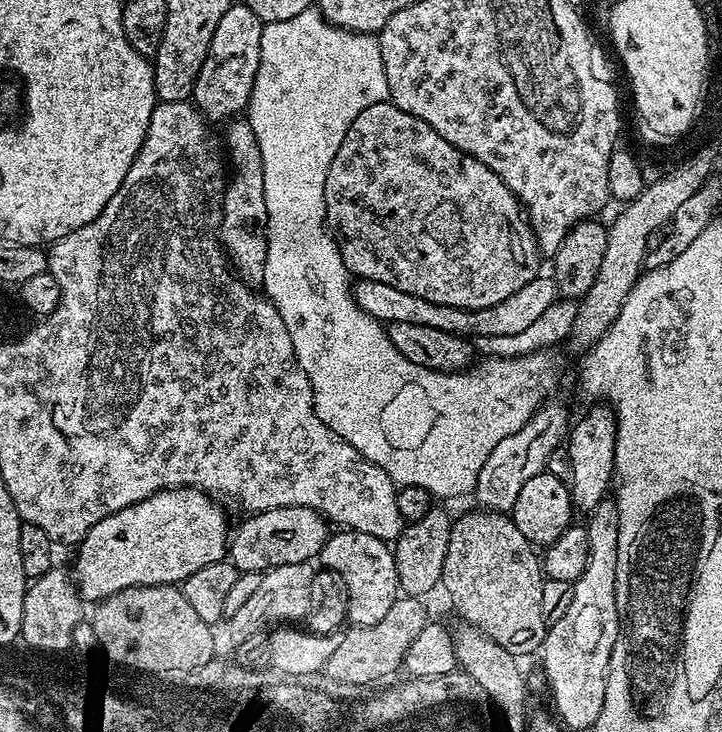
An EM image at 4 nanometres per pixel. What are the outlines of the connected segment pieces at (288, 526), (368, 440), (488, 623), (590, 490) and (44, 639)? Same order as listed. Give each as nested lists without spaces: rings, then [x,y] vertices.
[[[271,508],[265,512],[249,515],[240,525],[235,525],[230,536],[227,559],[231,560],[237,573],[270,572],[278,566],[290,566],[307,560],[315,561],[320,555],[322,546],[328,541],[330,524],[320,513],[312,508]]]
[[[315,7],[302,10],[302,14],[294,14],[294,18],[276,20],[272,24],[265,24],[262,30],[262,46],[260,47],[260,61],[258,62],[258,74],[254,78],[254,90],[252,97],[248,100],[246,119],[249,126],[254,130],[258,138],[258,150],[262,150],[262,170],[264,171],[264,185],[266,186],[266,214],[268,215],[268,249],[266,250],[266,274],[262,285],[263,295],[276,307],[278,314],[282,314],[282,322],[286,322],[286,330],[290,334],[290,342],[294,346],[294,354],[306,370],[312,387],[312,401],[314,410],[322,422],[334,434],[338,434],[346,442],[354,446],[370,462],[374,462],[379,468],[384,468],[386,474],[398,486],[403,486],[396,493],[400,517],[405,522],[421,520],[434,506],[432,496],[441,496],[448,500],[451,496],[464,496],[475,489],[478,482],[478,474],[482,474],[482,466],[486,458],[492,454],[494,446],[515,434],[530,421],[541,405],[553,394],[556,388],[556,360],[551,356],[552,352],[543,350],[534,353],[526,353],[518,357],[491,357],[480,361],[480,368],[469,367],[463,372],[438,372],[434,368],[427,368],[421,364],[410,362],[394,348],[394,342],[388,337],[388,329],[383,323],[376,320],[370,313],[366,313],[356,304],[353,296],[353,281],[350,279],[350,269],[345,264],[340,248],[336,245],[333,233],[326,223],[324,211],[324,187],[326,186],[326,174],[330,170],[330,162],[334,162],[334,154],[338,154],[338,146],[342,146],[342,138],[346,138],[346,130],[366,110],[366,106],[385,103],[389,99],[388,83],[386,82],[386,70],[382,66],[382,50],[379,39],[367,32],[351,32],[345,28],[339,28],[325,20],[324,16]]]
[[[476,510],[465,516],[456,516],[450,530],[450,546],[446,546],[446,562],[442,588],[448,591],[461,621],[482,630],[498,646],[502,646],[517,658],[524,658],[527,652],[541,651],[546,625],[542,618],[542,586],[546,579],[541,557],[537,549],[518,530],[511,515],[491,510]]]
[[[611,407],[592,408],[580,421],[571,425],[566,437],[572,478],[570,491],[577,509],[591,510],[598,507],[609,495],[616,470],[616,413]]]
[[[53,566],[49,572],[31,581],[24,592],[22,602],[22,626],[20,636],[32,648],[43,654],[64,654],[72,648],[74,626],[82,623],[80,616],[81,597],[76,591],[73,573],[60,566]]]

